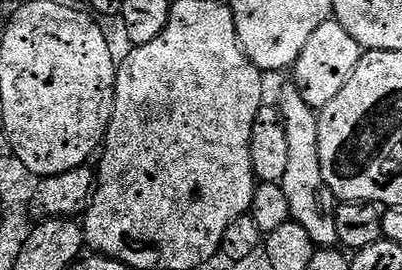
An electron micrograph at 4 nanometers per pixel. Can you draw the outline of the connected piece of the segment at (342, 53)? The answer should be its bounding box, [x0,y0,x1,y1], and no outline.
[291,19,362,111]

